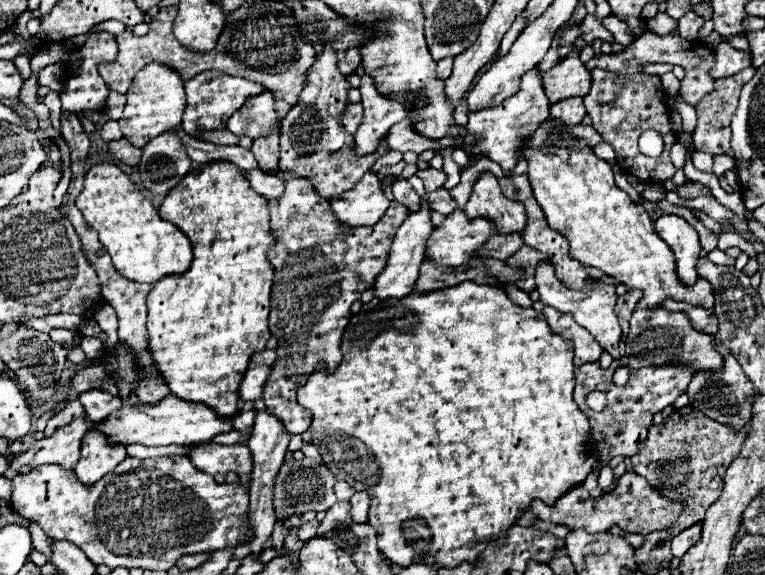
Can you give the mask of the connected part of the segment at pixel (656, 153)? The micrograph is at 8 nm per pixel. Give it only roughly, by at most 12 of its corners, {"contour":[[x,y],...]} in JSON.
{"contour":[[648,129],[640,137],[640,151],[648,157],[660,157],[664,141]]}

